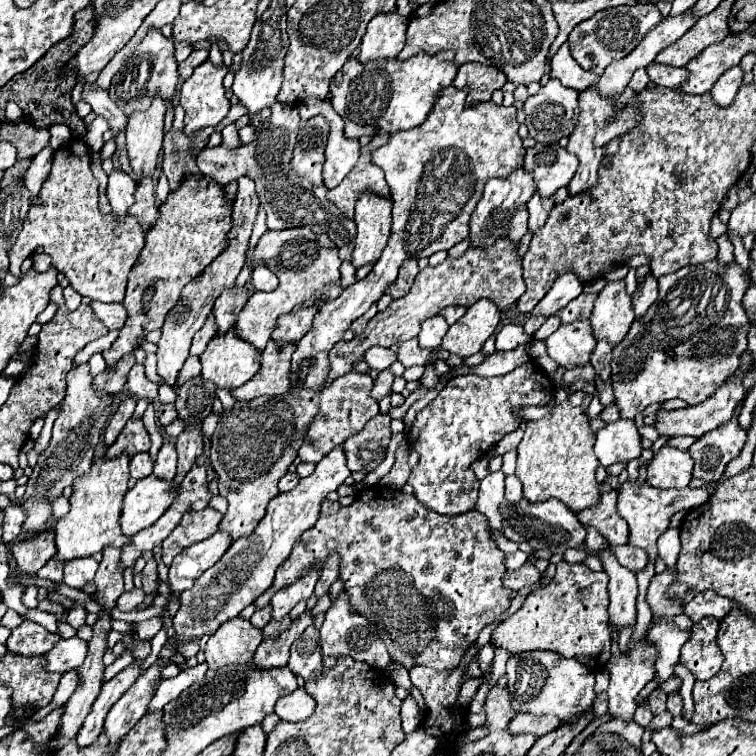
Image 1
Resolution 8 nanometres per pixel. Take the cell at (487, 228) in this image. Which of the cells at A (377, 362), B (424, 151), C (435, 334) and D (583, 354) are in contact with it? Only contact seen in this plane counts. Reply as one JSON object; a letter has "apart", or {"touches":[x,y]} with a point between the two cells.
{"A":"apart","B":{"touches":[482,195]},"C":"apart","D":"apart"}

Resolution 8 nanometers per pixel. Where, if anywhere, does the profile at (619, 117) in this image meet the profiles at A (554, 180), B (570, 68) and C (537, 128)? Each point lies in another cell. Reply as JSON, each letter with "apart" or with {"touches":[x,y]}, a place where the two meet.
{"A":{"touches":[577,164]},"B":{"touches":[587,87]},"C":{"touches":[578,115]}}

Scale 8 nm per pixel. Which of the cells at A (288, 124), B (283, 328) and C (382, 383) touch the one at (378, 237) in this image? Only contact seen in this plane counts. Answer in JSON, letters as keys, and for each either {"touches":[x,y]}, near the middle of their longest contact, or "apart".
{"A":{"touches":[355,235]},"B":"apart","C":"apart"}

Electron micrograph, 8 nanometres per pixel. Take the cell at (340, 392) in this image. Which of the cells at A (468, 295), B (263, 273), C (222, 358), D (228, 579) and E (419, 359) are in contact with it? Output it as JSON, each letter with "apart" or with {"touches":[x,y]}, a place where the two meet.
{"A":{"touches":[338,378]},"B":"apart","C":"apart","D":{"touches":[328,452]},"E":"apart"}

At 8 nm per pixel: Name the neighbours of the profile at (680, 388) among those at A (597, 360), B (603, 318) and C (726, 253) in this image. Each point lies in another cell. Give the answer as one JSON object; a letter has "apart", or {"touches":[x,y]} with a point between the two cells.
{"A":{"touches":[610,364]},"B":{"touches":[630,326]},"C":{"touches":[723,263]}}

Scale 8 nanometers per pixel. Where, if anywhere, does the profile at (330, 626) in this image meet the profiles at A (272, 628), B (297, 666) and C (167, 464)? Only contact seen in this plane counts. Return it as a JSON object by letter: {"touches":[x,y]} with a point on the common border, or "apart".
{"A":"apart","B":{"touches":[319,643]},"C":"apart"}

